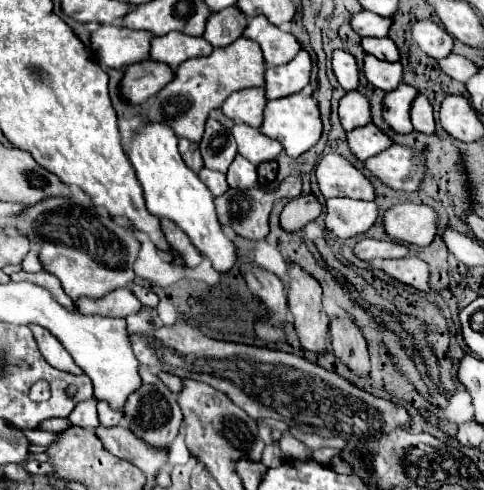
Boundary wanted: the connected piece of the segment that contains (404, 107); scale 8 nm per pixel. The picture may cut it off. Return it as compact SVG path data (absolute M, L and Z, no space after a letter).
M398 85L394 91L386 93L384 119L394 131L410 133L414 129L410 121L410 109L412 109L412 101L416 99L416 95L418 91L412 85Z

